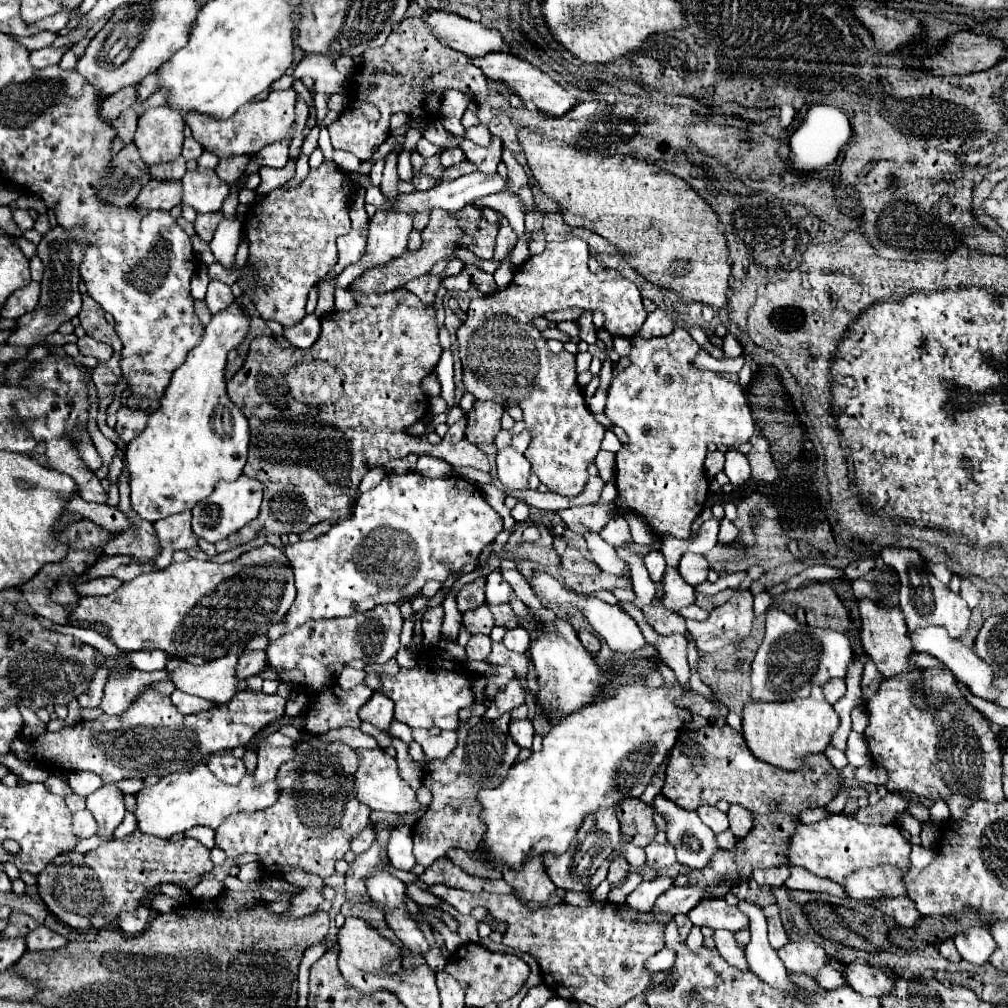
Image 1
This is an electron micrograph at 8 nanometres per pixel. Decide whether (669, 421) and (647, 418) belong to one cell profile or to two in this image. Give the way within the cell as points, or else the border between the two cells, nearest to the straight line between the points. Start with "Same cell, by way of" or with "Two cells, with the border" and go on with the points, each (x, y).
Same cell, by way of (658, 416)

